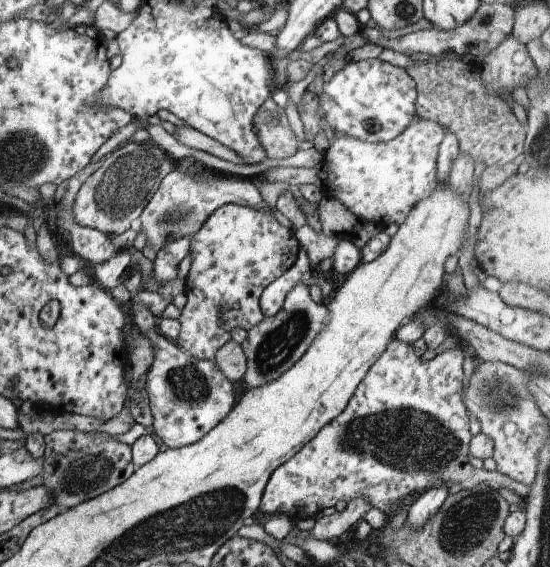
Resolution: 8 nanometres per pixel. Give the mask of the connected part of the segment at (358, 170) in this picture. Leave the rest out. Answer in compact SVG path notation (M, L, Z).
M414 115L406 131L386 143L368 143L368 141L360 141L350 135L338 135L338 133L334 136L335 141L328 147L322 161L326 163L328 172L323 188L324 193L327 197L340 201L356 217L380 227L381 230L392 223L402 225L414 205L426 199L428 195L432 195L432 191L438 185L436 182L437 158L440 143L444 138L444 128L436 121Z

